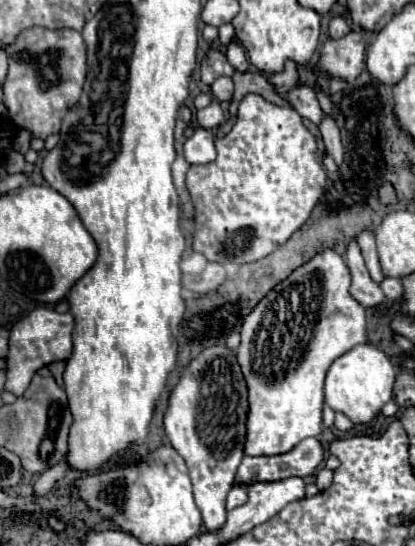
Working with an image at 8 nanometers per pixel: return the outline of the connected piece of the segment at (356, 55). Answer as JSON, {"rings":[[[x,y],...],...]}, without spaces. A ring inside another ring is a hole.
{"rings":[[[369,30],[349,32],[341,40],[327,38],[321,48],[321,58],[315,70],[327,72],[331,78],[341,76],[353,82],[365,68],[365,50],[369,44]]]}

